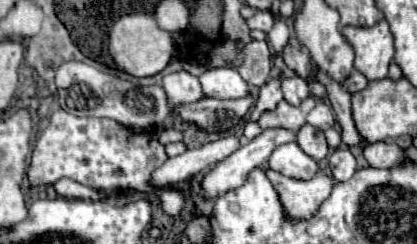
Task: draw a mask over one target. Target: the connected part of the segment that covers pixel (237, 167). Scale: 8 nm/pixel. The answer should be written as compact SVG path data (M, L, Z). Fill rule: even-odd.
M267 128L259 136L255 136L249 144L239 146L231 156L227 156L223 162L219 162L205 178L203 178L203 196L205 198L217 198L225 194L231 188L239 188L251 170L259 168L271 152L287 142L295 140L293 130L283 128Z

